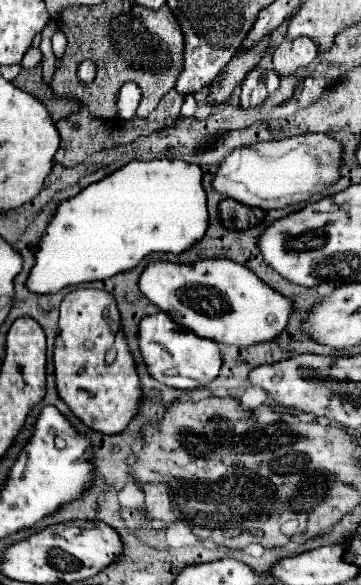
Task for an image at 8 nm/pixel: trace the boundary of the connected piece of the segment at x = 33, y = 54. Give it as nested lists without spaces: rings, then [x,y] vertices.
[[[30,47],[25,53],[21,62],[22,68],[30,69],[38,66],[42,62],[42,54],[39,48]]]

